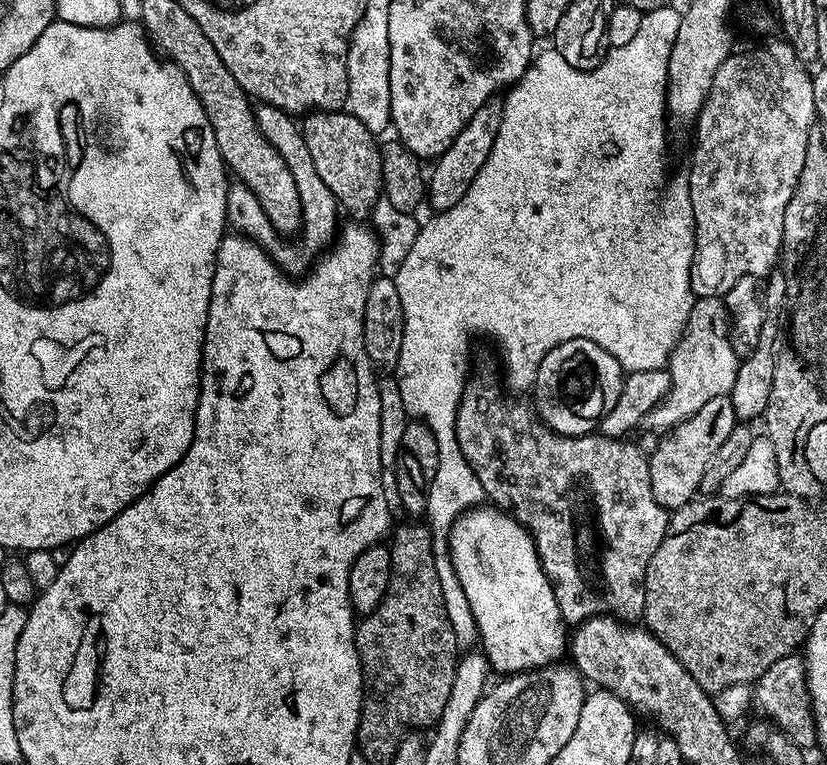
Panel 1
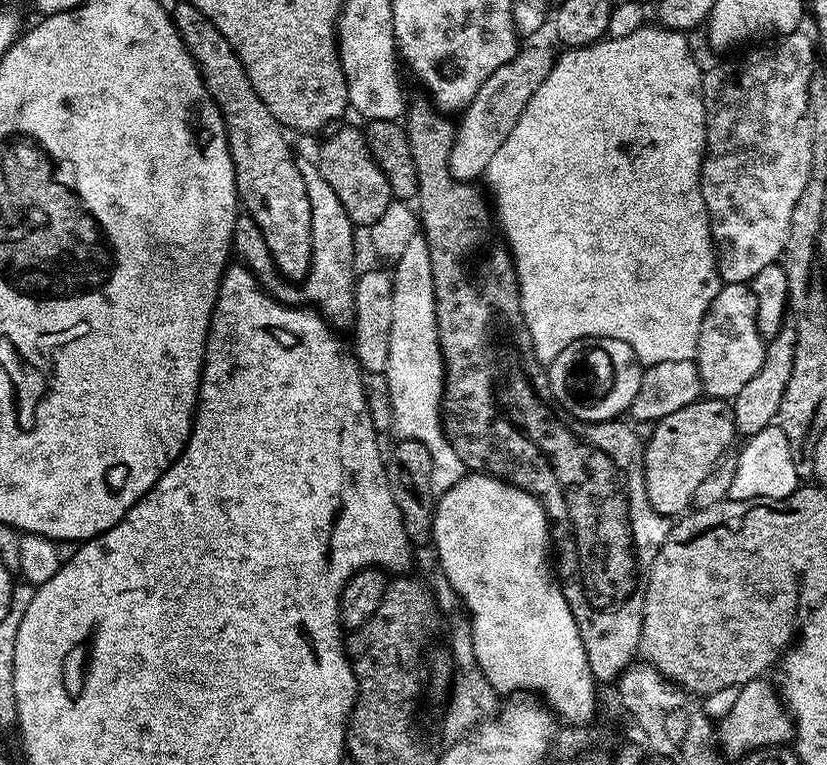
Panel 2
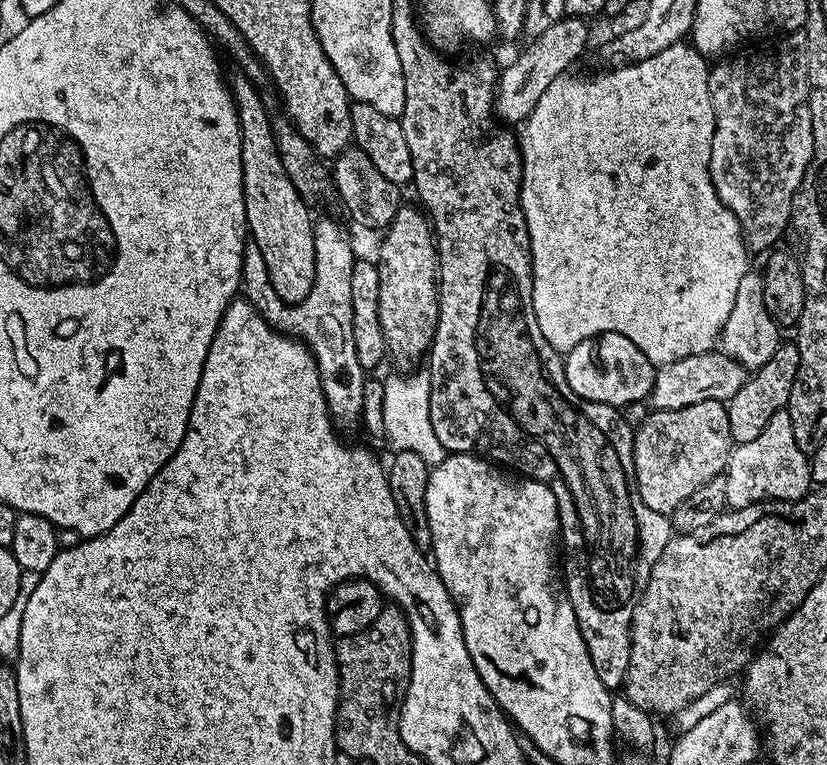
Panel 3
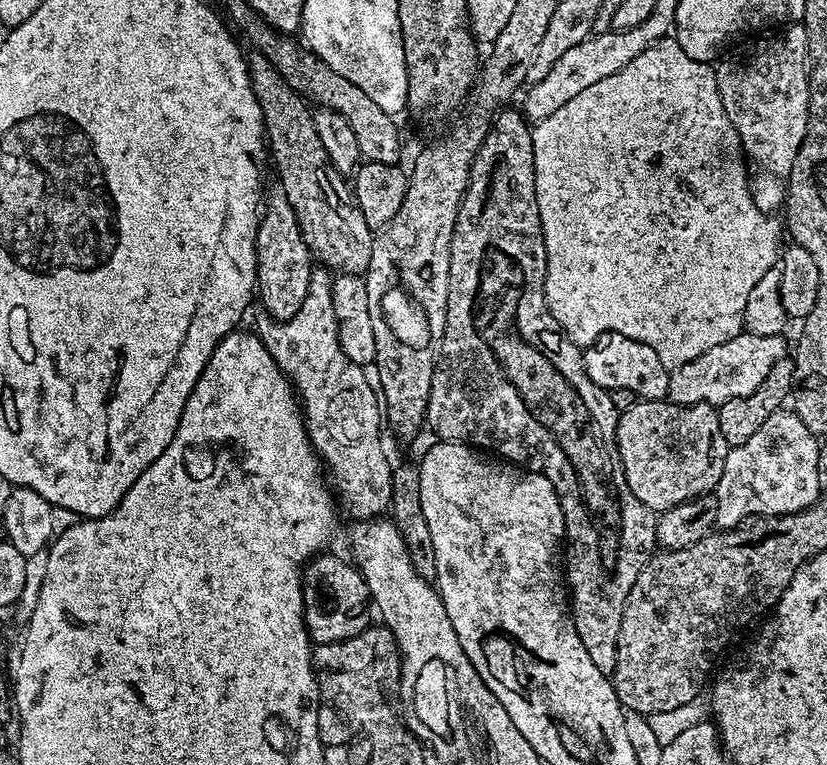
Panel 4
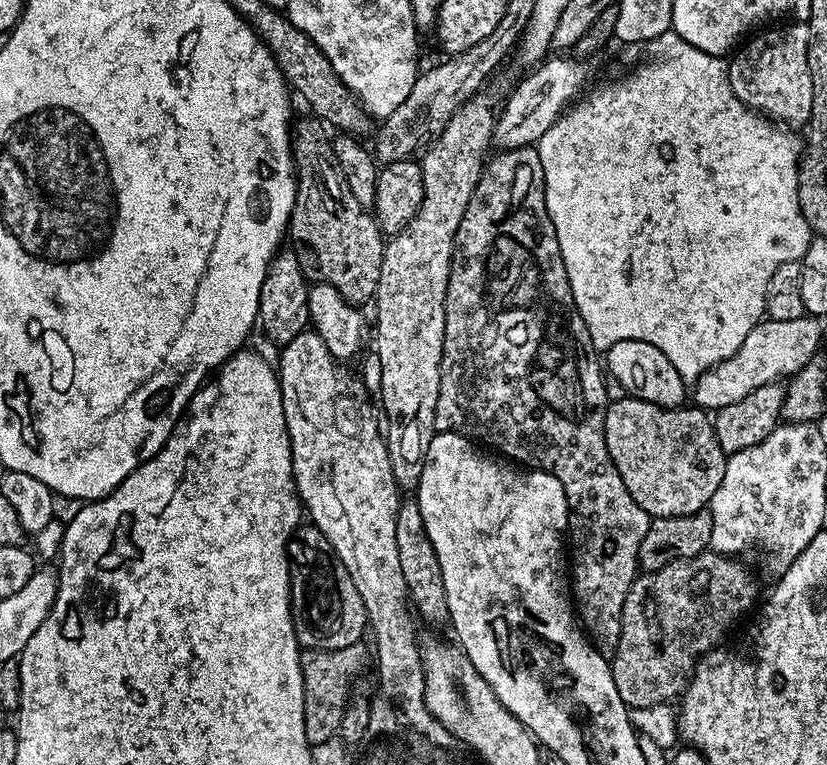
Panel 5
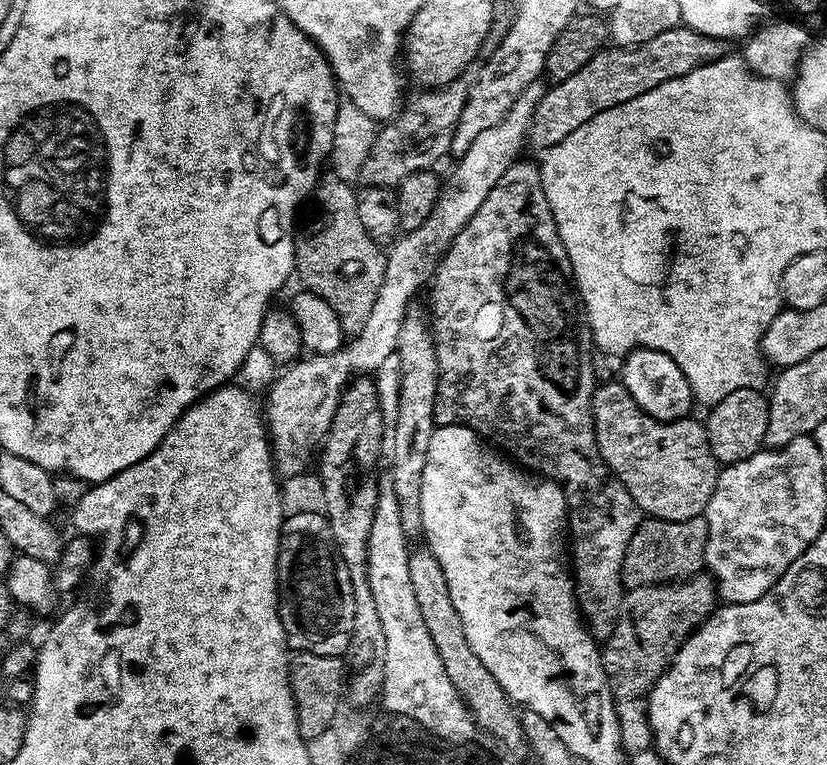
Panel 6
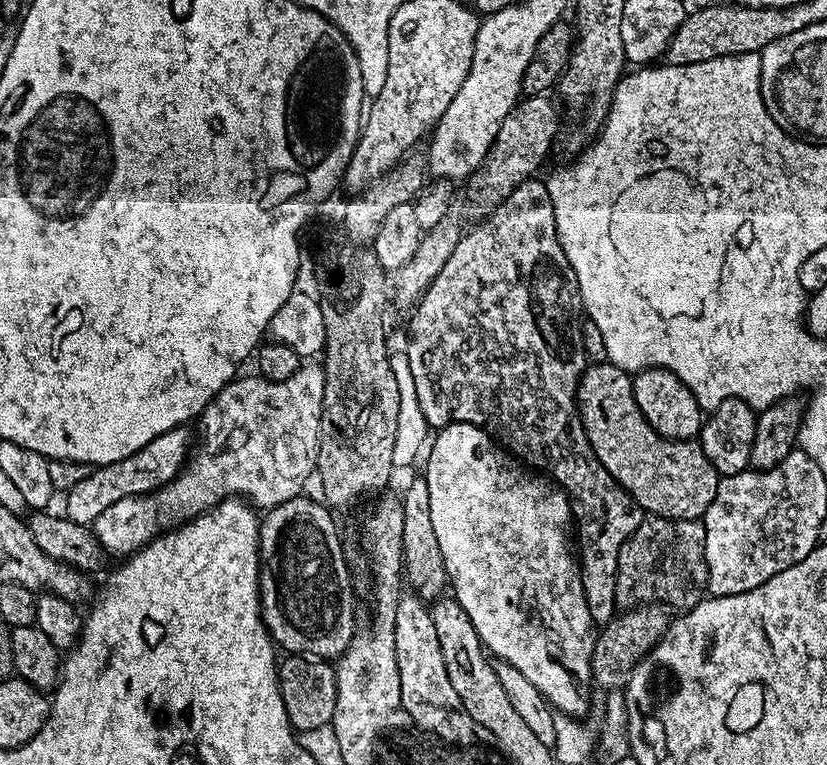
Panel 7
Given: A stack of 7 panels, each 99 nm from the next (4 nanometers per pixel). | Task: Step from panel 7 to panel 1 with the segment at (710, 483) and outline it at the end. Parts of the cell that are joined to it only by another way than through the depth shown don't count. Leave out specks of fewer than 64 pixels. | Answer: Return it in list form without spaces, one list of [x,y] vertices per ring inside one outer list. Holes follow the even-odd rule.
[[[731,395],[719,396],[710,398],[698,414],[686,418],[677,428],[661,435],[657,450],[648,458],[648,469],[654,498],[663,508],[675,510],[694,499],[700,491],[702,474],[706,474],[710,457],[718,446],[722,446],[722,442],[726,442],[726,438],[730,438],[730,430],[734,430],[737,422]]]

